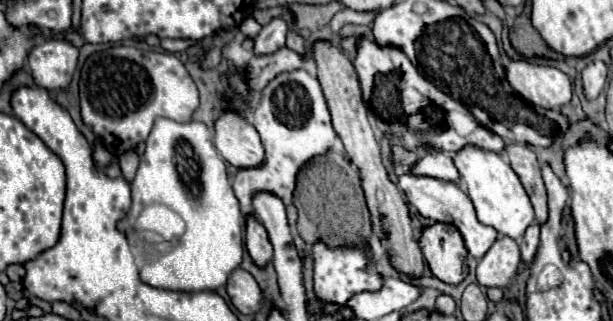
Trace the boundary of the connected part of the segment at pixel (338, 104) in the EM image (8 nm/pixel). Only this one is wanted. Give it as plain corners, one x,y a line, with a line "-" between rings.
326,41
316,43
314,59
318,63
318,81
322,85
322,91
324,91
330,115
332,115
332,127
338,133
338,137
342,139
350,161
360,171
362,189
364,189
366,203
368,203
368,209
372,215
372,231
380,237
382,247
388,251
390,265
398,273
418,279
424,275
424,257
422,257
422,251
418,247
416,235
410,225
410,213
408,213
404,195
388,179
388,173
380,161
380,147
376,143
376,133
368,121
366,107
362,103
358,75
356,75
352,63
344,57
344,53
332,43
326,43

